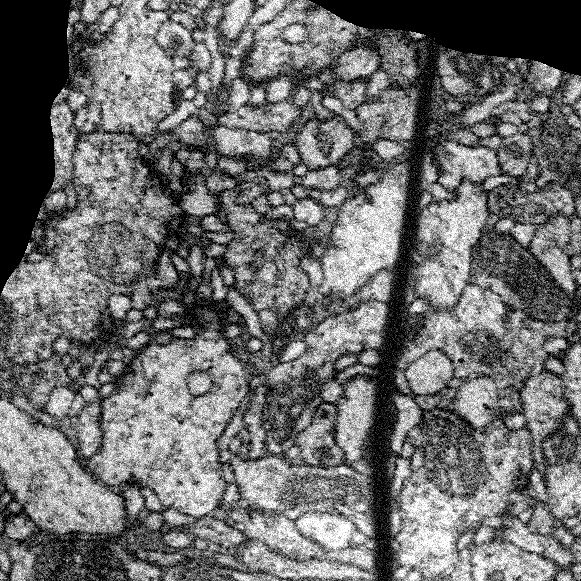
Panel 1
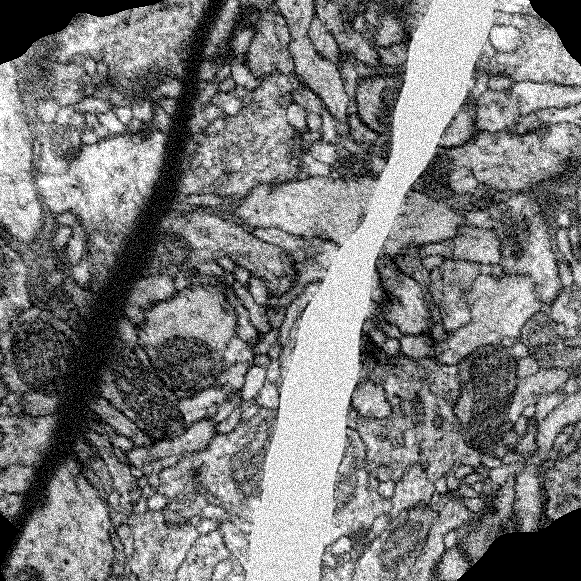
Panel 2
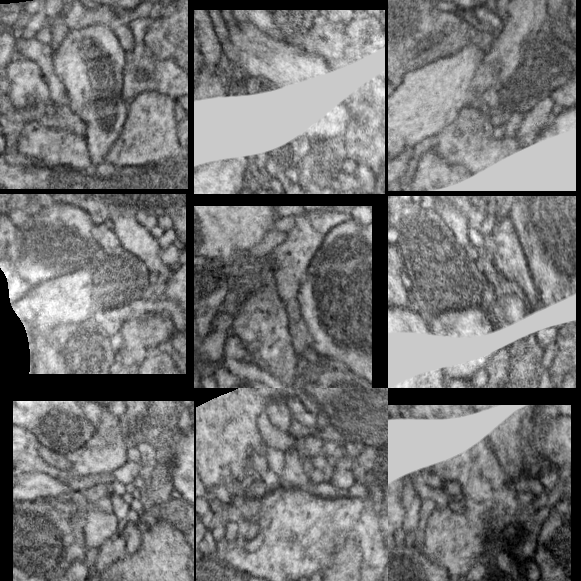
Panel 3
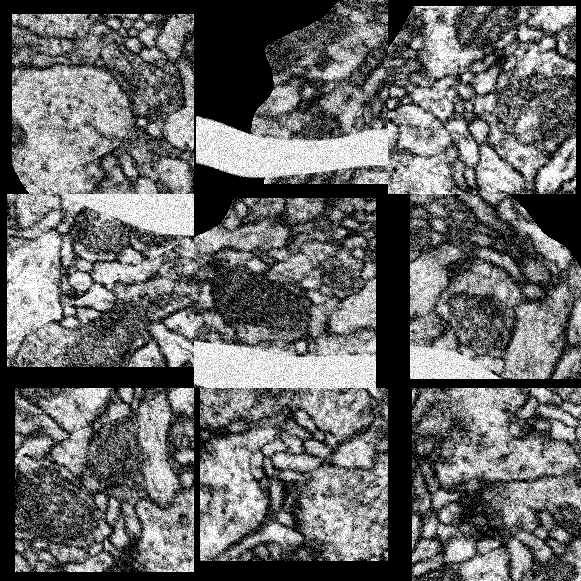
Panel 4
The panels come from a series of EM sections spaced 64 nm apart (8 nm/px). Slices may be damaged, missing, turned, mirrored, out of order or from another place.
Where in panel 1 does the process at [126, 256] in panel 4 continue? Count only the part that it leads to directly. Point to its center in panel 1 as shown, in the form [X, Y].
[326, 179]

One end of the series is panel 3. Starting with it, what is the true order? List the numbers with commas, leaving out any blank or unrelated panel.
3, 4, 2, 1

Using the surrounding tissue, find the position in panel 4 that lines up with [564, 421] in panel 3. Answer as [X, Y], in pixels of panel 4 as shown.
[469, 554]

